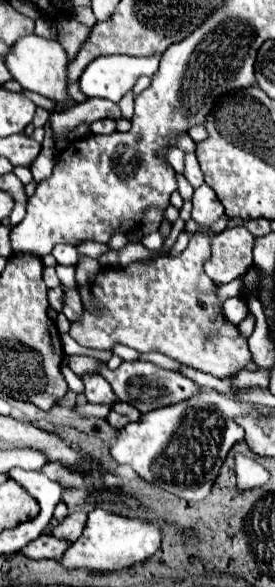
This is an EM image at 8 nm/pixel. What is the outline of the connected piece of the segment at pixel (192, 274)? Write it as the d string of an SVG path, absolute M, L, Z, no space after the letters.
M211 234L191 236L189 246L177 258L157 258L151 264L133 262L125 268L103 268L95 282L91 284L91 298L97 306L97 312L83 310L75 328L69 328L69 336L85 348L109 350L113 352L115 344L125 344L139 352L161 352L173 360L179 360L185 366L213 374L217 378L227 378L237 374L251 362L251 352L247 340L239 334L237 326L227 324L221 316L221 302L215 296L217 284L211 284L211 278L203 272L203 264L209 256Z

